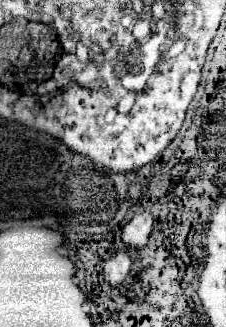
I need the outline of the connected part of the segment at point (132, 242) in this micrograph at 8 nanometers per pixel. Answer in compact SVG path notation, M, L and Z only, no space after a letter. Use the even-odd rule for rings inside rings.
M147 212L137 214L137 216L133 216L131 222L125 224L123 242L127 246L133 246L133 248L143 248L147 244L151 228L153 228L153 216Z

